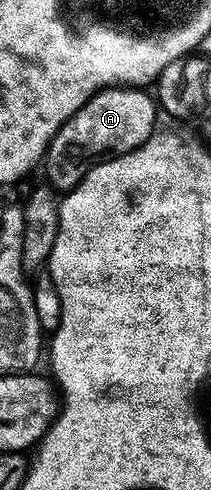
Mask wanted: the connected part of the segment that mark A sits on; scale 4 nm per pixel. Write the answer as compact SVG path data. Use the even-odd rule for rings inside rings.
M108 86L106 90L98 90L48 144L46 181L56 191L72 190L97 164L120 158L145 144L157 128L157 102L147 92L134 86Z

